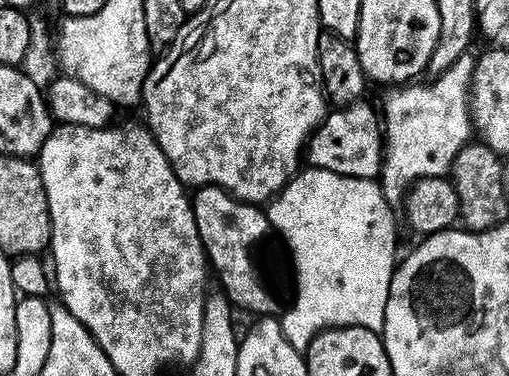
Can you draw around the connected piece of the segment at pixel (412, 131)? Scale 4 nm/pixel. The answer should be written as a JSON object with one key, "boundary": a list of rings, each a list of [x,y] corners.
{"boundary":[[[469,54],[462,58],[458,58],[458,62],[454,62],[454,66],[450,66],[450,70],[443,72],[441,76],[437,76],[431,82],[428,82],[432,84],[412,82],[407,86],[393,87],[391,91],[389,91],[392,93],[385,98],[384,108],[382,107],[384,158],[378,177],[378,183],[376,180],[343,176],[342,174],[334,174],[334,170],[322,170],[321,168],[308,166],[303,170],[297,171],[296,175],[289,180],[287,186],[272,197],[266,208],[268,220],[272,224],[275,235],[279,237],[279,239],[280,236],[284,239],[284,244],[288,247],[289,254],[292,255],[292,268],[296,271],[296,280],[294,276],[294,295],[279,317],[282,334],[286,338],[286,342],[290,342],[290,346],[294,346],[294,350],[298,350],[301,354],[307,353],[312,339],[326,328],[365,328],[371,332],[383,333],[384,319],[386,318],[386,298],[390,294],[392,273],[395,272],[398,263],[398,255],[396,256],[396,216],[392,213],[392,208],[388,205],[388,200],[392,204],[398,203],[399,200],[401,203],[401,201],[405,199],[408,189],[411,188],[416,181],[434,178],[435,176],[448,176],[449,173],[451,173],[454,158],[463,150],[464,145],[469,143],[470,137],[474,132],[472,127],[472,113],[470,111],[470,93],[472,90],[472,75],[474,74],[475,65],[476,56]]]}

